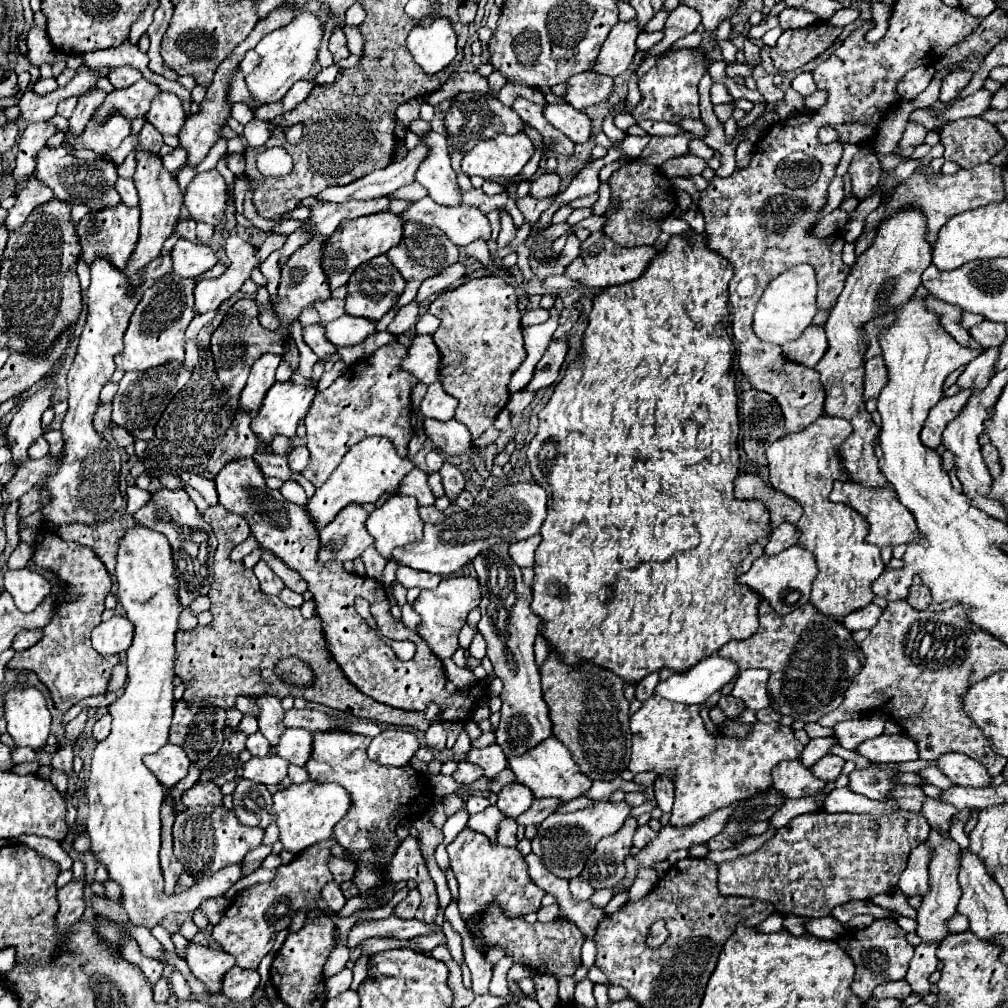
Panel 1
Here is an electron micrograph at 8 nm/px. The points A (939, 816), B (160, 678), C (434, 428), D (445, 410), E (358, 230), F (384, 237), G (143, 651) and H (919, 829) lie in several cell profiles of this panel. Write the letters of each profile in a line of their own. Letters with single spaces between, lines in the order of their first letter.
A
B G
C
D
E F
H

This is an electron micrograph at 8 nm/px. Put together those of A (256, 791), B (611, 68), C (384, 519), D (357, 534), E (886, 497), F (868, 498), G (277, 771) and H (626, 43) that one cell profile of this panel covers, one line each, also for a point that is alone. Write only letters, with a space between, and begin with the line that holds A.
A
B H
C
D
E F
G

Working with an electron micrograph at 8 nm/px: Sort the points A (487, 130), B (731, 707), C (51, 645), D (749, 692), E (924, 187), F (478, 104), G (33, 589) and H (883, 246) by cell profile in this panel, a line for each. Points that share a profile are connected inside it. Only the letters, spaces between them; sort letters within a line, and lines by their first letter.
A F
B
C
D
E
G
H

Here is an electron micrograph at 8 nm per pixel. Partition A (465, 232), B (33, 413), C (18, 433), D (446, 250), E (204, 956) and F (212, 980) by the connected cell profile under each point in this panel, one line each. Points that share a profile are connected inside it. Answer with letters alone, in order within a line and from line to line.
A
B C
D
E F

